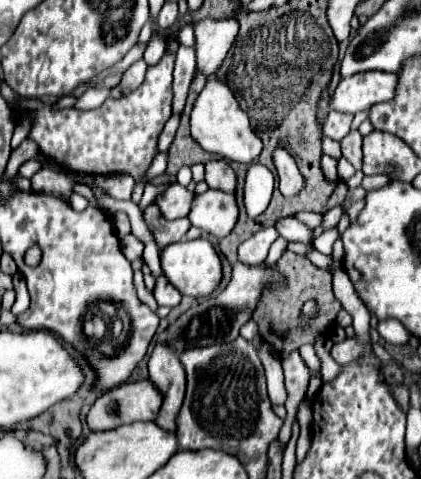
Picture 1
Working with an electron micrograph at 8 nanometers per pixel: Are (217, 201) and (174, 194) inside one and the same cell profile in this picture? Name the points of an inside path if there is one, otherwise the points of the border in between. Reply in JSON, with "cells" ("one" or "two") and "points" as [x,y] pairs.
{"cells":"two","points":[[187,217],[187,215],[190,213],[190,208],[192,207],[193,197],[195,196],[195,193]]}

